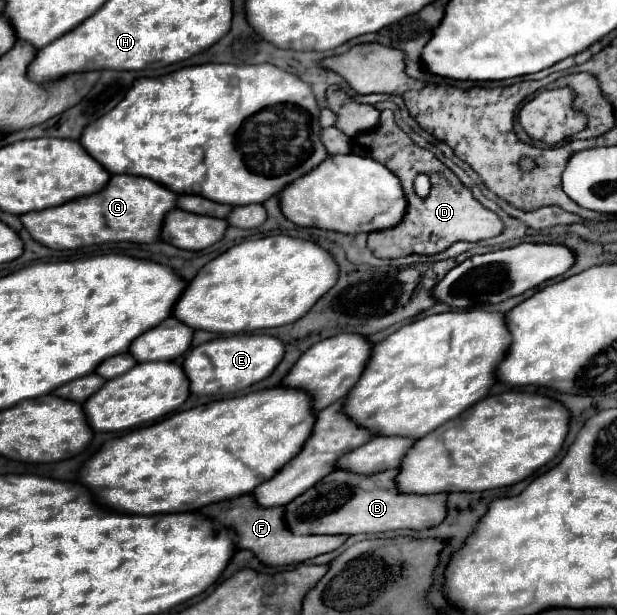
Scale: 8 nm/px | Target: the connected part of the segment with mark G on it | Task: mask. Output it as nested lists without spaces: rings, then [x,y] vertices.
[[[111,175],[105,189],[99,193],[79,197],[45,211],[25,213],[19,219],[29,235],[49,249],[77,249],[107,241],[153,243],[159,239],[163,217],[175,207],[175,201],[177,195],[173,195],[173,191],[149,181],[147,177]]]

